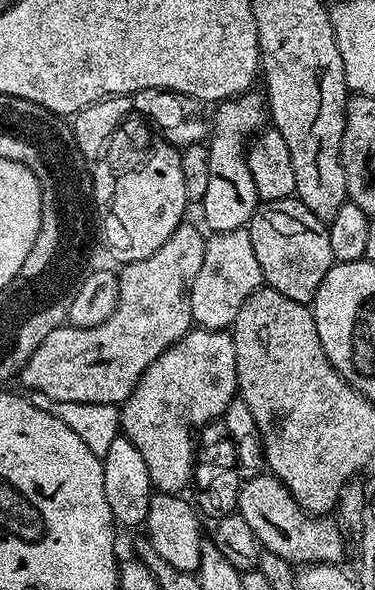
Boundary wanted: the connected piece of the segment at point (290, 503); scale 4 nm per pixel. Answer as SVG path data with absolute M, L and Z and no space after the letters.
M261 472L249 477L241 485L236 509L254 528L254 536L258 536L265 550L282 556L282 560L293 564L343 563L345 531L335 521L332 523L331 517L313 516L303 510L275 474Z

